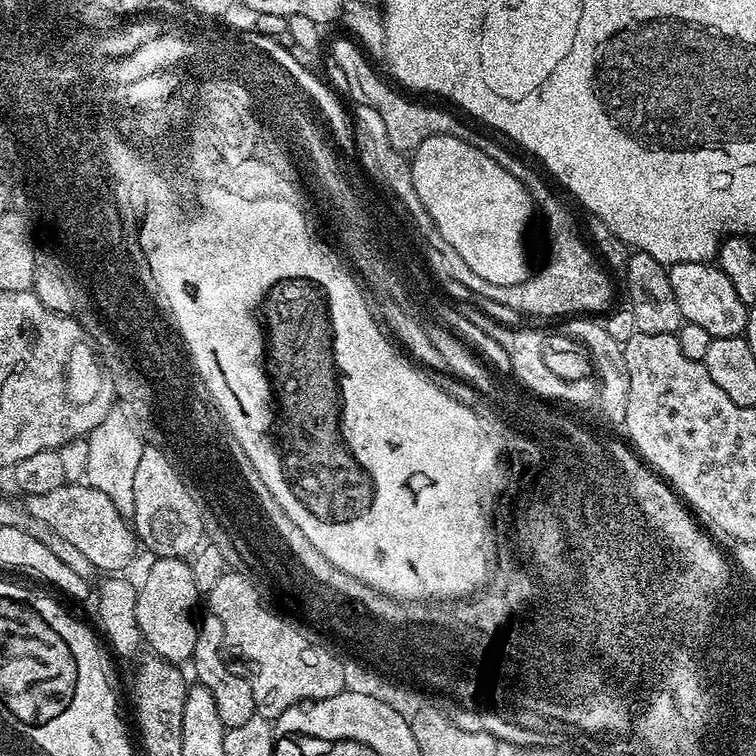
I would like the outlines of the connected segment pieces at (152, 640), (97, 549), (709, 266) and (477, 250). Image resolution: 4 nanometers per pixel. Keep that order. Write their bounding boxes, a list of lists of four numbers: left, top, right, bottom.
[[137,556,202,666],[23,482,138,574],[668,262,749,338],[410,136,534,286]]

